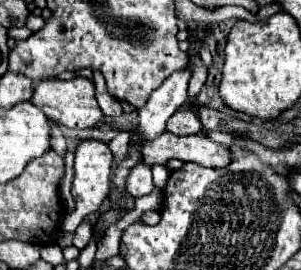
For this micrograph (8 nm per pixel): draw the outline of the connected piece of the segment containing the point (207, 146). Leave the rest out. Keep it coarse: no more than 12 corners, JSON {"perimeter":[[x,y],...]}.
{"perimeter":[[163,132],[141,144],[149,166],[169,160],[205,168],[231,164],[231,148],[203,132],[171,136]]}

